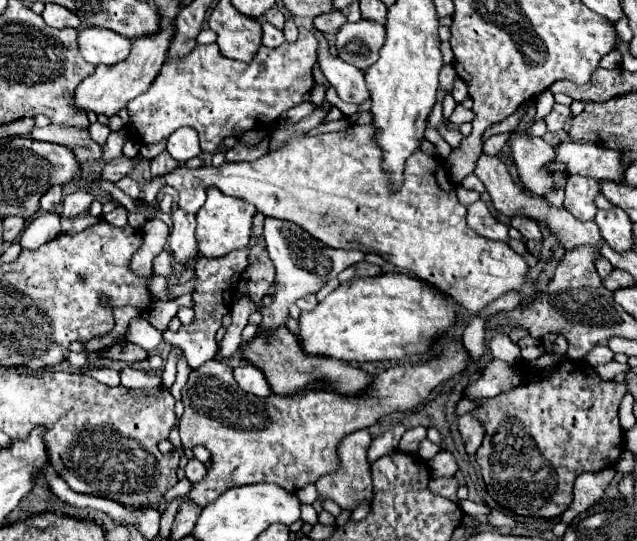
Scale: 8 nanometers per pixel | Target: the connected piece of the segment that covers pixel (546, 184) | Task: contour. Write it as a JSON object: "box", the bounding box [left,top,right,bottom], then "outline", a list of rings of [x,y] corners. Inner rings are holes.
{"box":[508,131,554,195],"outline":[[[524,131],[510,133],[508,145],[524,185],[536,195],[546,195],[554,187],[554,179],[552,173],[542,173],[540,169],[542,165],[554,161],[554,149],[542,137],[532,137]]]}

